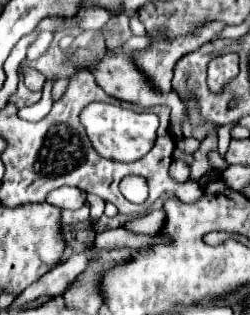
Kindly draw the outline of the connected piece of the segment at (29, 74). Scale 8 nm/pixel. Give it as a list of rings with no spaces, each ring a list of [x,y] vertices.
[[[26,69],[24,71],[24,81],[26,81],[26,87],[30,91],[42,91],[44,83],[46,83],[46,77],[36,69]]]

